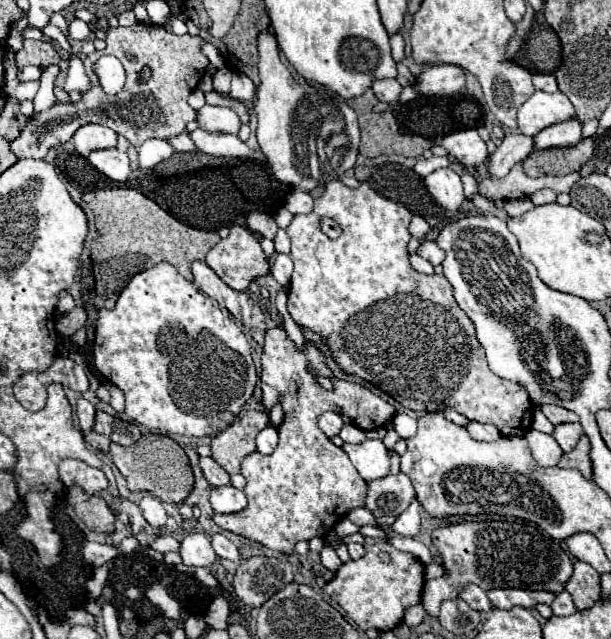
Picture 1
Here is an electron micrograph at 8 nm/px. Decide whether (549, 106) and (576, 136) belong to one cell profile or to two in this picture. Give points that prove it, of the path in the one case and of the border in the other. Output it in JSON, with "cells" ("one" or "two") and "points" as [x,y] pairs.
{"cells":"two","points":[[534,138],[544,128],[576,117]]}

